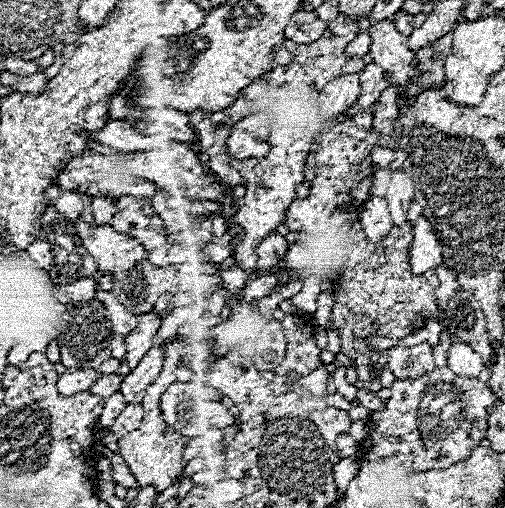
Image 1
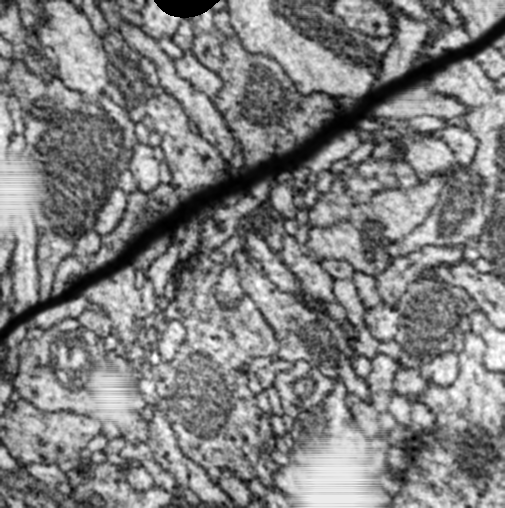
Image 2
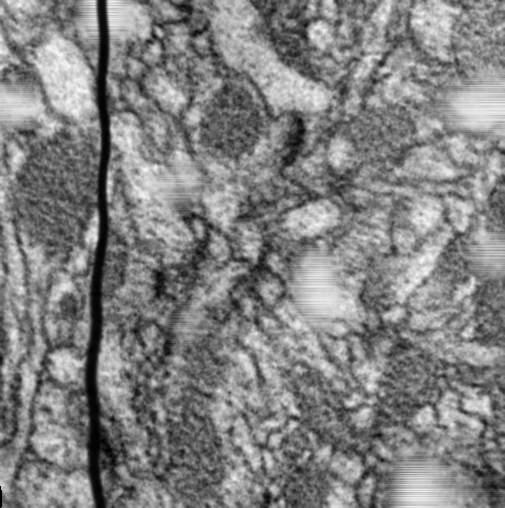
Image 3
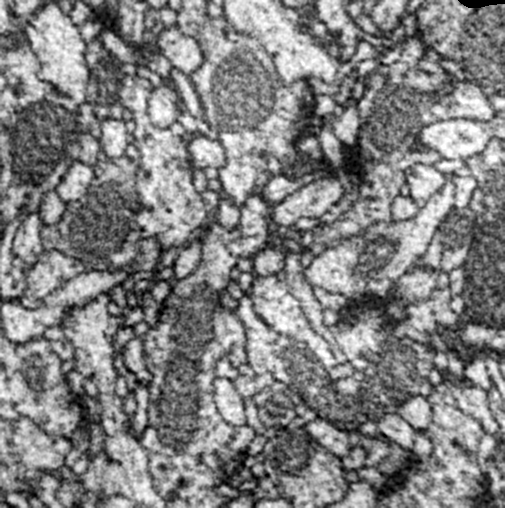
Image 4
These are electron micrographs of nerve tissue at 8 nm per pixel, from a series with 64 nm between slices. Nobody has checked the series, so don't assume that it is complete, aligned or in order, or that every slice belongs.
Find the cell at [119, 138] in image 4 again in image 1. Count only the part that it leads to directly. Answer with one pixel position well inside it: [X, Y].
[400, 194]

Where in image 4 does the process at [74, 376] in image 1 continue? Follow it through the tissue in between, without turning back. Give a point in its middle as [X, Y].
[419, 415]

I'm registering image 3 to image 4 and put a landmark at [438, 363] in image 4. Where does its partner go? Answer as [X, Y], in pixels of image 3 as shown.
[450, 376]

